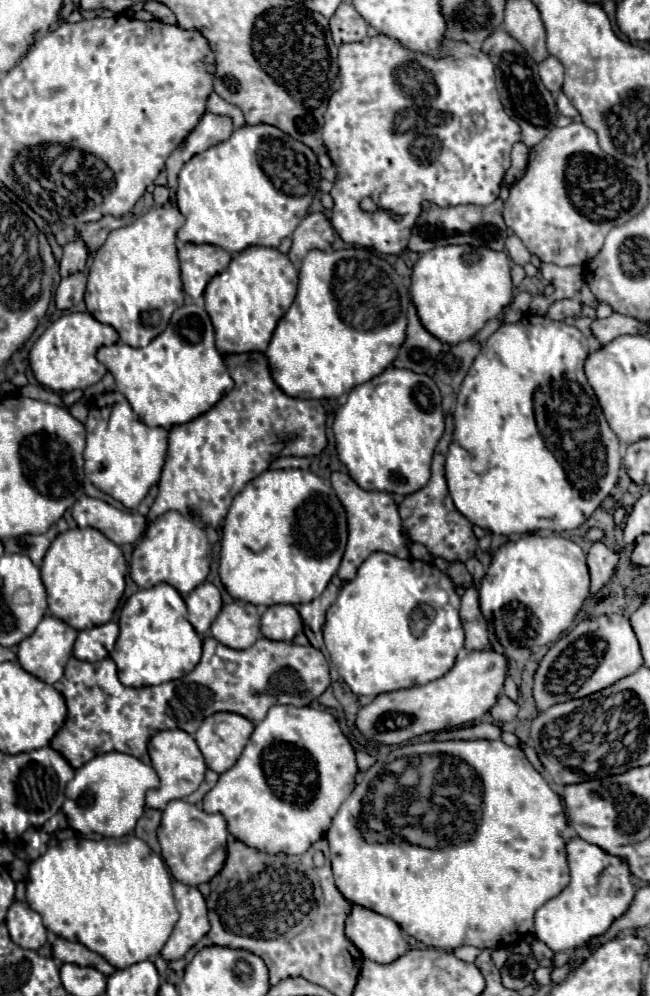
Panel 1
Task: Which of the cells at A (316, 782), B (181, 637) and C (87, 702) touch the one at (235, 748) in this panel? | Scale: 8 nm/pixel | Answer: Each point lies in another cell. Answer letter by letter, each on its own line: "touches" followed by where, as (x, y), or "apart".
A: touches (240, 753)
B: apart
C: touches (226, 711)

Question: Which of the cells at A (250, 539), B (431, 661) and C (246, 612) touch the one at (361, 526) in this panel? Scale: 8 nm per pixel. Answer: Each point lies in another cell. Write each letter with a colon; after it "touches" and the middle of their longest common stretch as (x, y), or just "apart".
A: touches (346, 521)
B: touches (369, 555)
C: apart

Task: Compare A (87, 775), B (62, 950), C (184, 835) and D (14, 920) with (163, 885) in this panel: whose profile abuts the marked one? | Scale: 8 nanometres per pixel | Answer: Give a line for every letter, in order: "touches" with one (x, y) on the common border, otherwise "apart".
A: touches (117, 837)
B: touches (88, 949)
C: touches (166, 866)
D: touches (39, 915)

